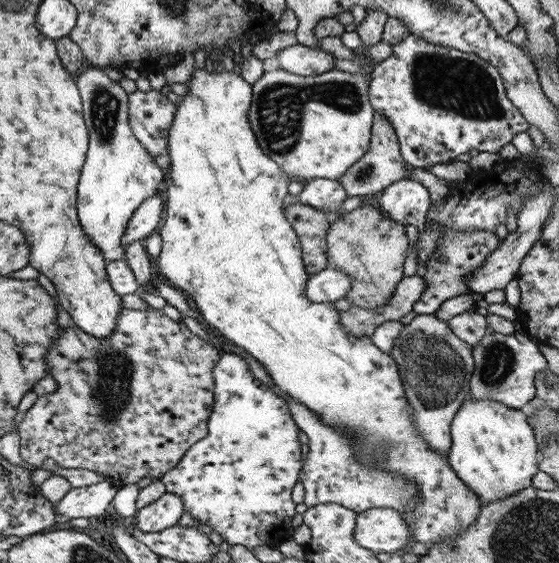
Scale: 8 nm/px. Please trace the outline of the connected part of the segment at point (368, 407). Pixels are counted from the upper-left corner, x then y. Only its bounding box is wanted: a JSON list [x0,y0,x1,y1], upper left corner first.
[153,65,482,547]

